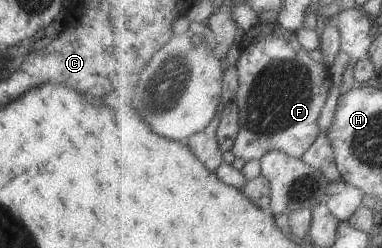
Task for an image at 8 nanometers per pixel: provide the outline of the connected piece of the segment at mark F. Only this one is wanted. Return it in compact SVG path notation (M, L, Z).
M279 22L257 24L244 34L240 50L238 65L241 80L238 86L238 102L241 106L241 131L232 151L236 157L242 157L246 161L262 161L269 152L277 150L303 158L323 133L320 118L326 108L330 88L334 84L332 73L324 63L316 62L310 56L310 51L300 42L296 32L292 32Z

